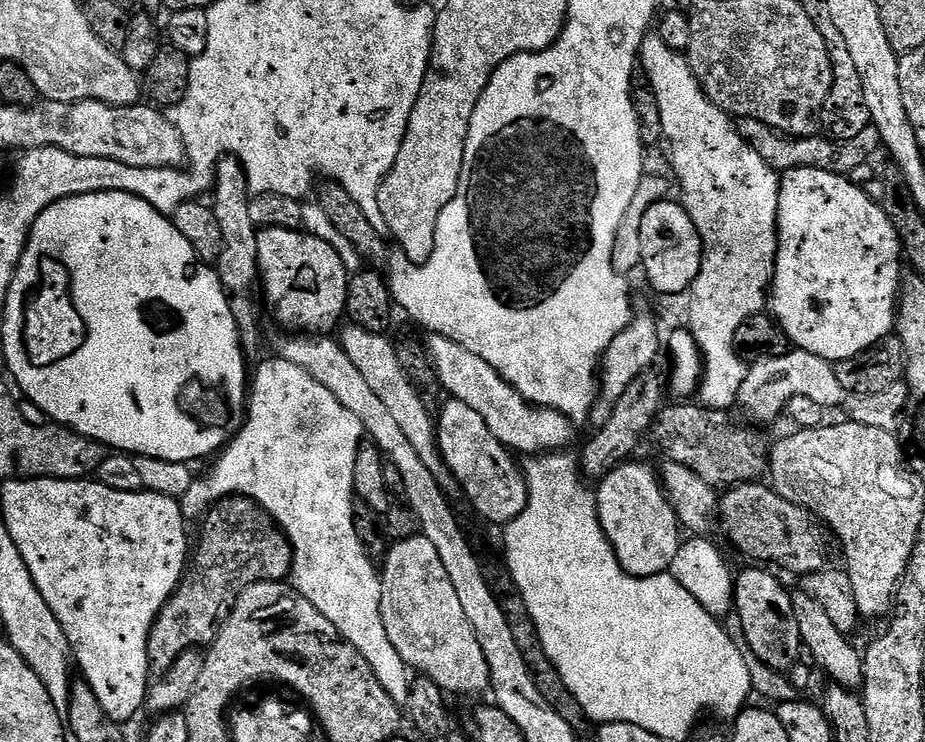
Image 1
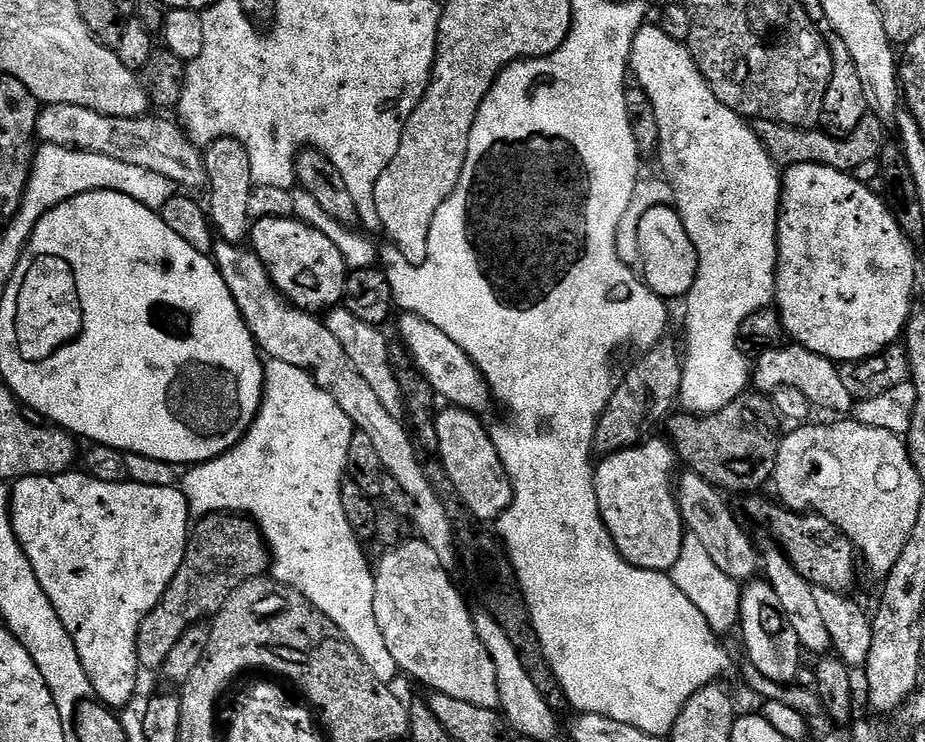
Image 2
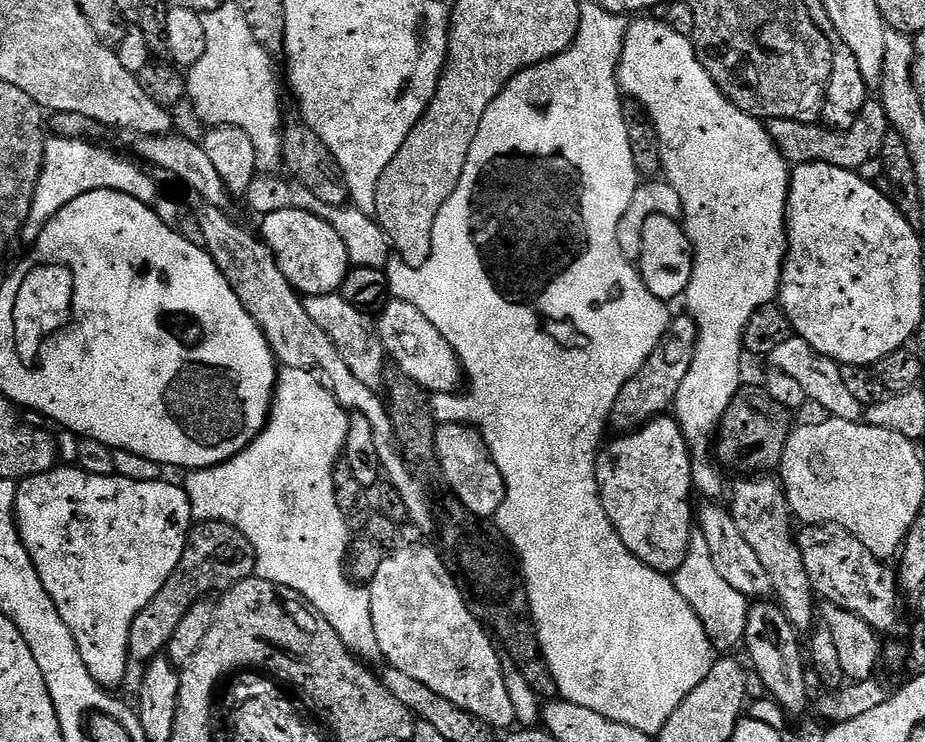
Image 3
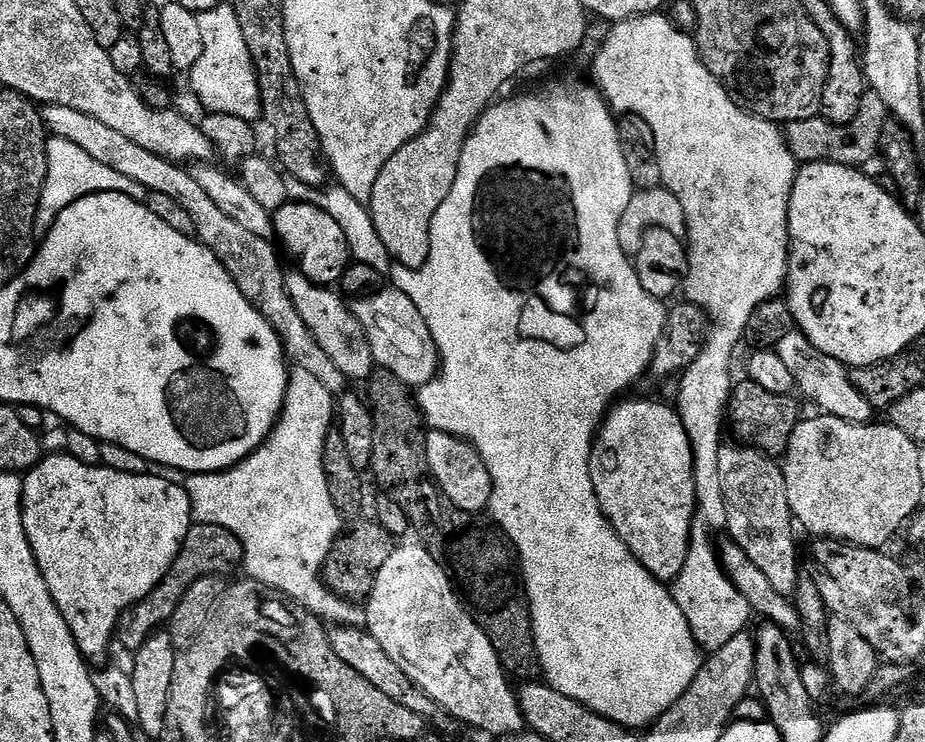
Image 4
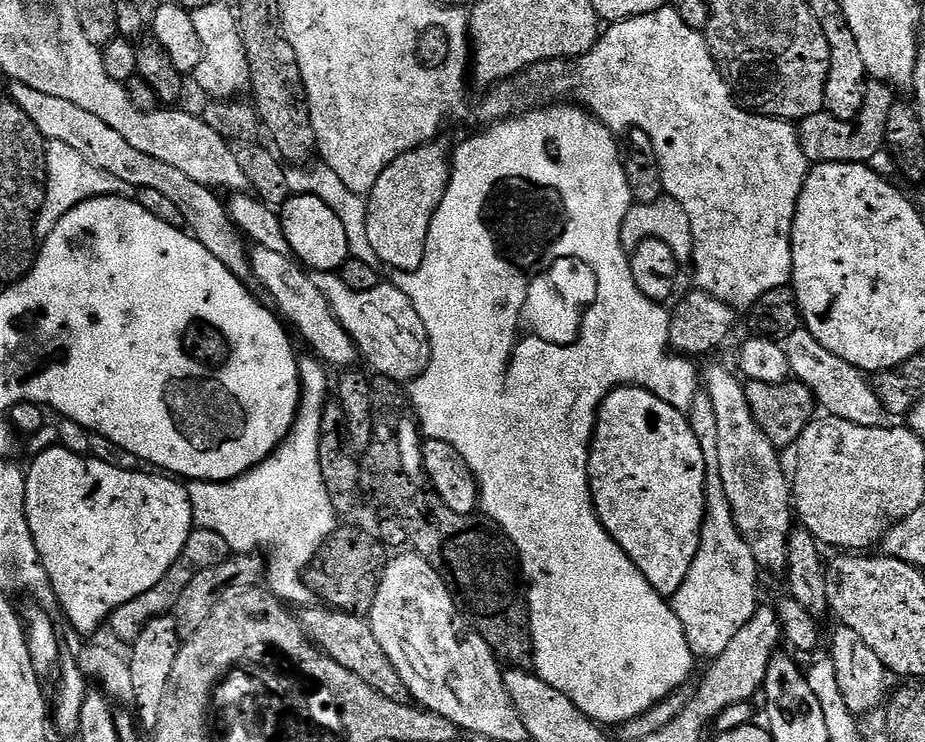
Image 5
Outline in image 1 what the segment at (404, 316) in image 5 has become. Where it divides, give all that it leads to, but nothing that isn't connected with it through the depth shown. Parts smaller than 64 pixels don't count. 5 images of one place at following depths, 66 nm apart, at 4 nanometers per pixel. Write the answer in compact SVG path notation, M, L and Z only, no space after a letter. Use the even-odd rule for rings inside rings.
M435 334L429 335L426 340L428 357L436 368L436 379L439 387L448 391L447 395L458 402L466 402L470 410L474 410L486 422L490 434L498 438L505 448L513 453L528 452L524 454L540 454L545 450L560 450L572 436L574 425L567 420L560 412L552 408L540 408L530 403L518 390L514 390L486 362L486 358L478 358L478 354L470 354L466 346L458 346L445 336Z

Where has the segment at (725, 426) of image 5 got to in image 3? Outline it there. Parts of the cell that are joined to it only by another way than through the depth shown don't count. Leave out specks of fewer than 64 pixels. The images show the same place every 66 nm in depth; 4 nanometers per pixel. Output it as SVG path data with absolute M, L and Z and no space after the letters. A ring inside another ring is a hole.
M752 474L737 480L740 481L730 488L730 511L734 522L738 525L742 538L746 538L747 544L754 549L755 556L762 561L770 578L775 603L786 614L790 626L794 626L797 633L811 633L818 620L818 597L812 590L810 574L806 570L794 528L792 532L794 517L788 506L784 486L779 479L768 474Z

